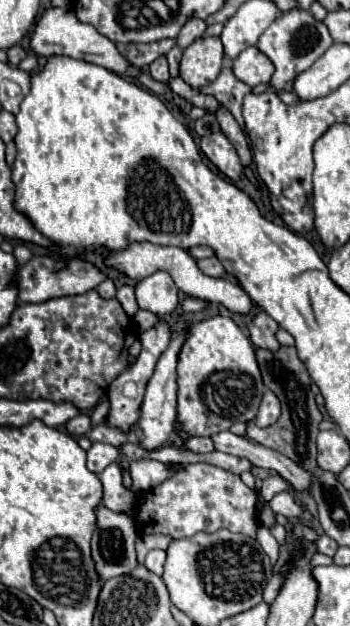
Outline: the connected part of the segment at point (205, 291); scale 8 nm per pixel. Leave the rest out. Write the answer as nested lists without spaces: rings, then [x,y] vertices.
[[[148,241],[130,243],[122,251],[104,253],[104,265],[114,267],[116,271],[128,275],[130,279],[138,279],[138,281],[152,275],[152,273],[156,273],[156,271],[166,271],[174,279],[176,287],[180,291],[184,291],[186,295],[196,297],[196,299],[204,299],[204,301],[210,301],[210,303],[220,303],[232,313],[248,315],[252,305],[254,305],[252,299],[248,297],[248,293],[238,283],[234,283],[234,281],[230,281],[226,277],[208,277],[208,275],[204,275],[198,269],[196,261],[188,255],[188,251],[180,249],[180,247],[162,247],[162,245],[154,245],[154,243],[148,243]]]

